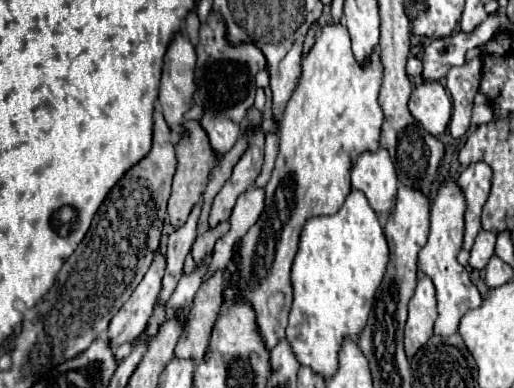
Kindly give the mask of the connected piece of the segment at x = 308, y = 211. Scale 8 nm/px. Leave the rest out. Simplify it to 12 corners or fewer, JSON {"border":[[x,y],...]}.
{"border":[[325,25],[281,119],[265,211],[235,253],[269,351],[305,219],[377,151],[383,65]]}

